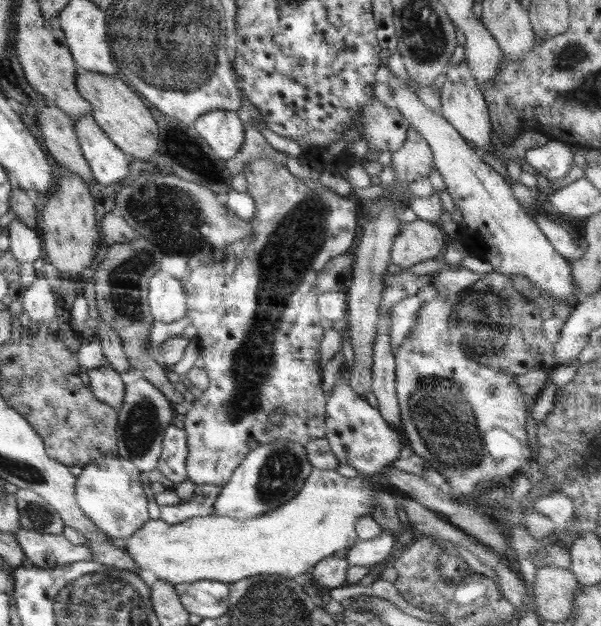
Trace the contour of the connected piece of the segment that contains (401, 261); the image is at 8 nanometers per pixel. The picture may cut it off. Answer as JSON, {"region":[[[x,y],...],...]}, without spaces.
{"region":[[[421,219],[402,223],[393,239],[391,263],[402,269],[410,269],[417,263],[427,264],[443,250],[447,241],[448,236],[439,223]]]}

